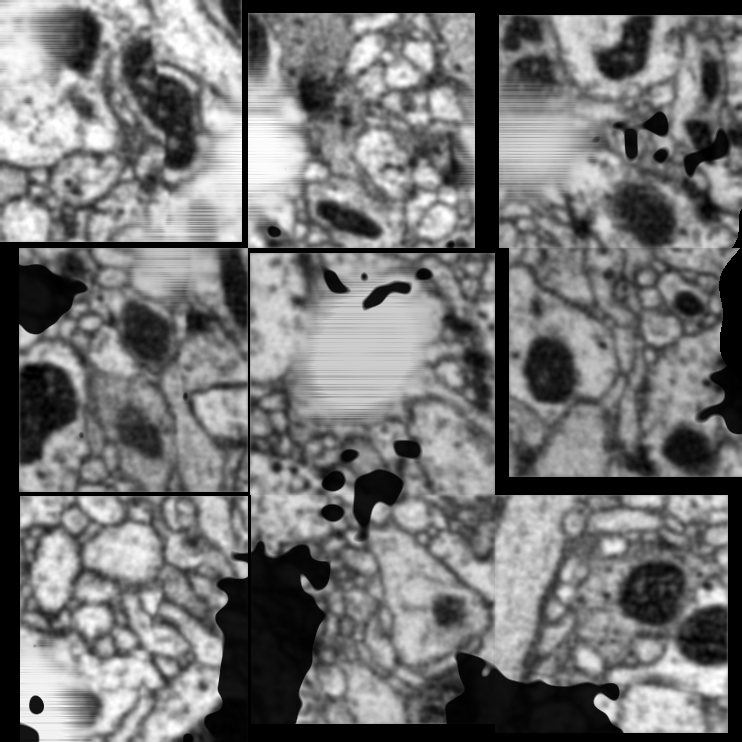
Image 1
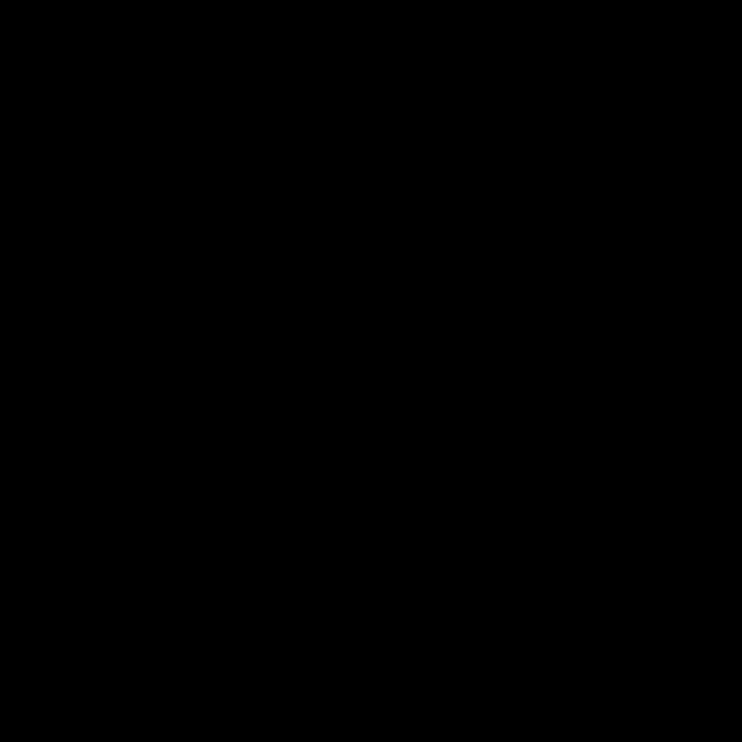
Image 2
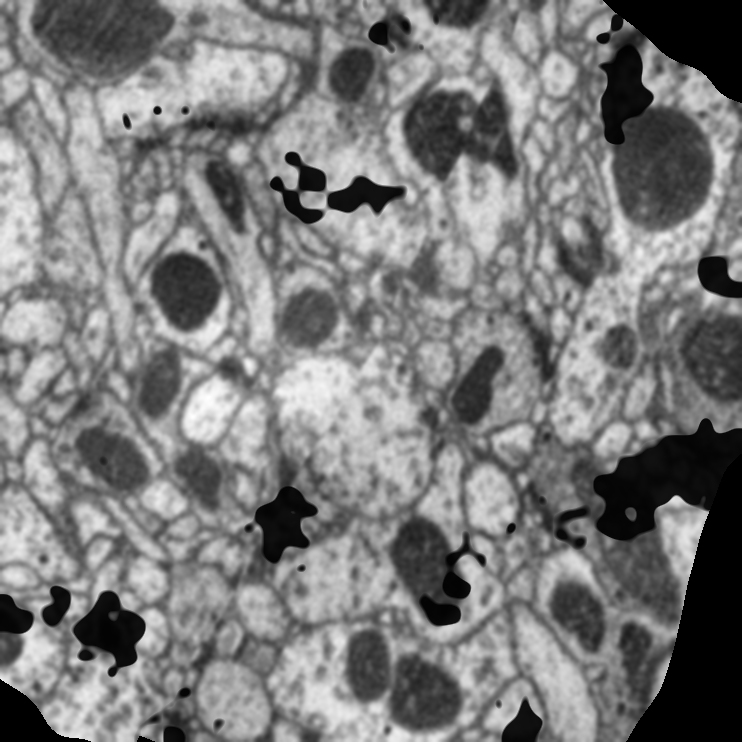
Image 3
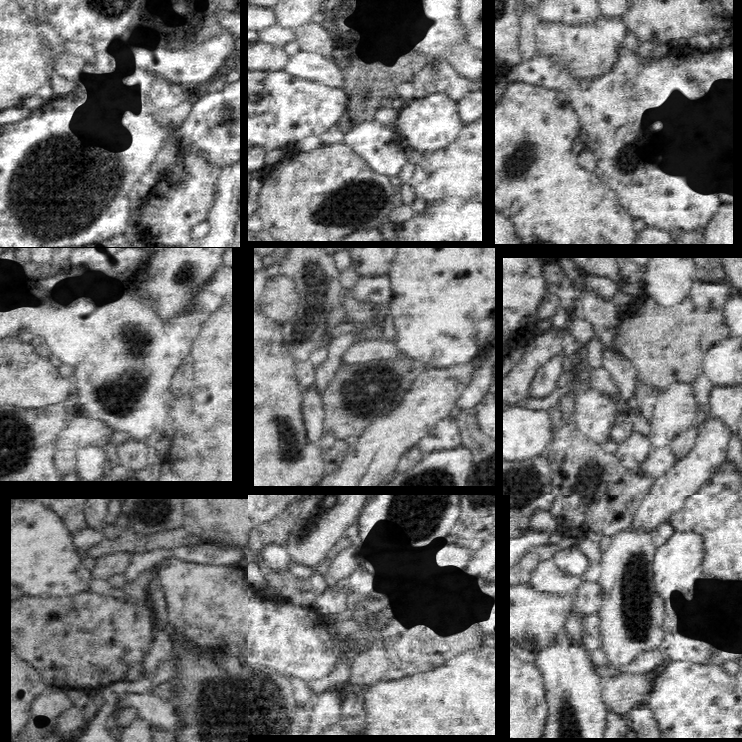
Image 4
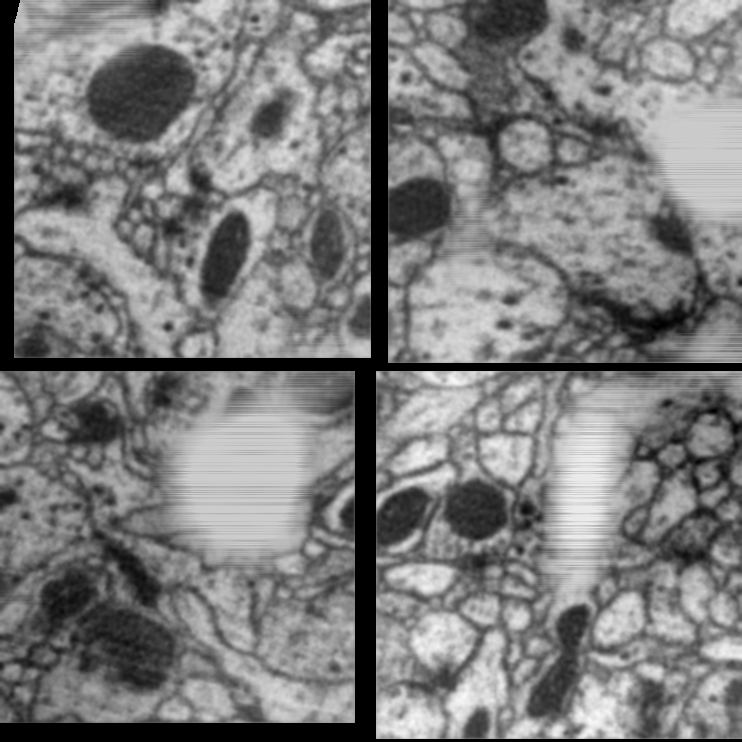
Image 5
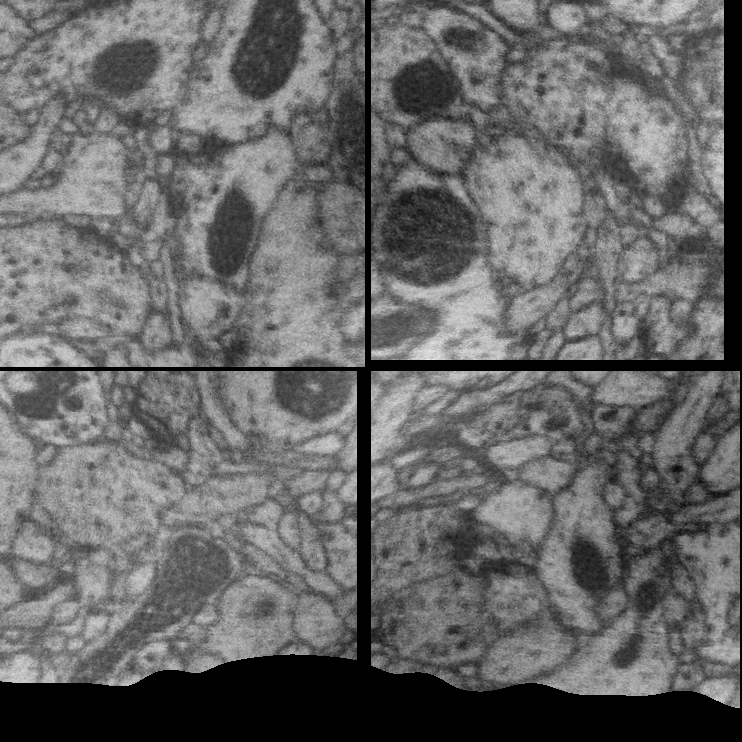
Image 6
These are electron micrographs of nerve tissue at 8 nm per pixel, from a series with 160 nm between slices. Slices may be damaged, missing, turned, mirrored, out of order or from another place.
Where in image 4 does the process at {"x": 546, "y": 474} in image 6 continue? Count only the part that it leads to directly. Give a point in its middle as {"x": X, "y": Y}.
{"x": 547, "y": 578}

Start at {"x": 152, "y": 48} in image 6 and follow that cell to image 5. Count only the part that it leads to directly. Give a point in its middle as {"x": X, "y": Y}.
{"x": 139, "y": 85}

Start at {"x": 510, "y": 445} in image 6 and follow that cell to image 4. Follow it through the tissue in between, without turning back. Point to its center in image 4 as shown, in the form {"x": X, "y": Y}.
{"x": 446, "y": 558}

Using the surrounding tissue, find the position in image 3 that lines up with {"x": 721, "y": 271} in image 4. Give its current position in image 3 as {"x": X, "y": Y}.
{"x": 243, "y": 661}

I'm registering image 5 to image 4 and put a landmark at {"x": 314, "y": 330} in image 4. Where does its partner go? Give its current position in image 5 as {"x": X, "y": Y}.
{"x": 315, "y": 321}

